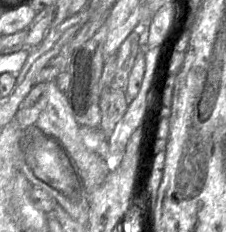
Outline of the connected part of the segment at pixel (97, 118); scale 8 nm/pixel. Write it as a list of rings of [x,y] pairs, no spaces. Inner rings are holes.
[[[104,23],[96,33],[86,41],[70,58],[67,70],[71,77],[70,86],[65,93],[71,112],[80,126],[101,130],[101,113],[99,108],[100,91],[98,82],[104,65],[103,47],[108,28]]]

